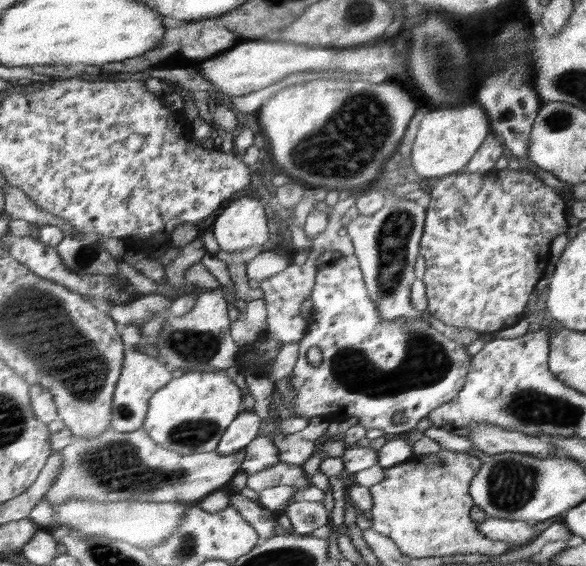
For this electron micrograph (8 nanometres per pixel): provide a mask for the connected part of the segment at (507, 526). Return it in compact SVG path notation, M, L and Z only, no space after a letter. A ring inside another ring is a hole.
M488 517L480 524L480 531L491 540L504 540L511 544L527 545L536 538L537 532L525 521L497 520Z

